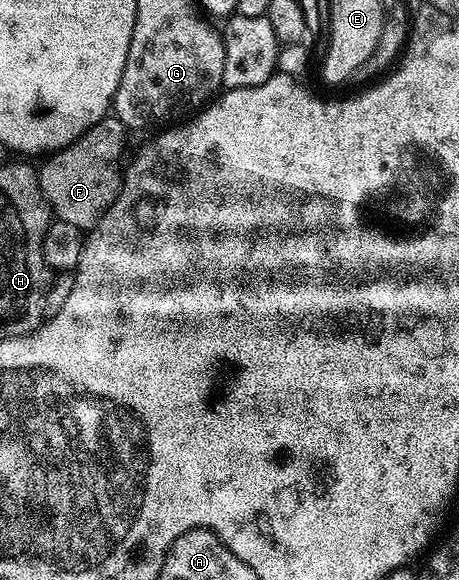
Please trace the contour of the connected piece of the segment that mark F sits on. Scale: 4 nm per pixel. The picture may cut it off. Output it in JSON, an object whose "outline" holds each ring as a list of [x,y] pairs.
{"outline":[[[105,117],[93,125],[85,135],[78,137],[68,147],[63,147],[62,150],[49,154],[41,162],[45,163],[39,164],[40,188],[51,214],[56,219],[70,221],[70,225],[78,225],[81,229],[91,229],[103,217],[106,209],[110,209],[110,205],[118,197],[122,182],[120,158],[124,155],[124,134],[126,134],[126,128],[121,119]]]}

